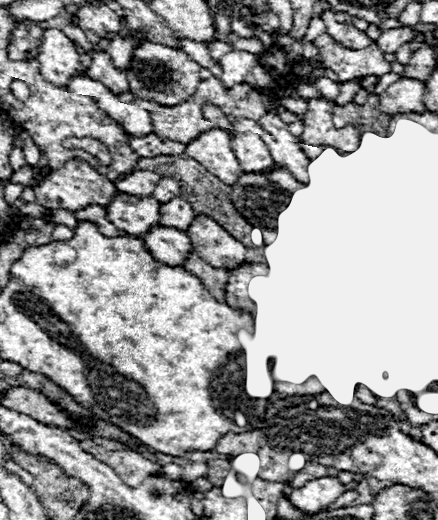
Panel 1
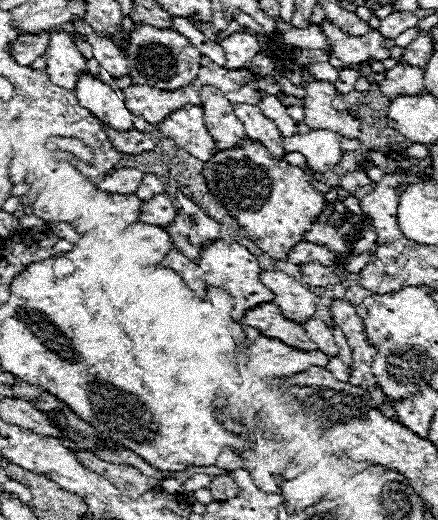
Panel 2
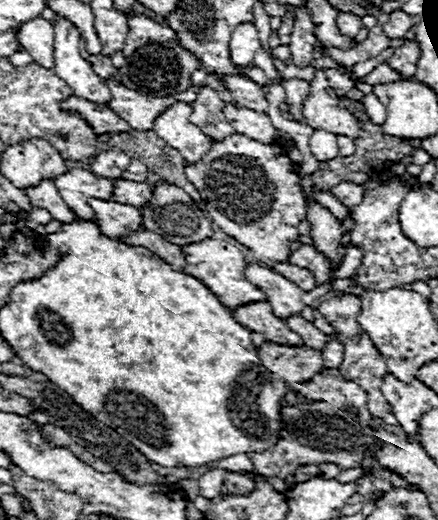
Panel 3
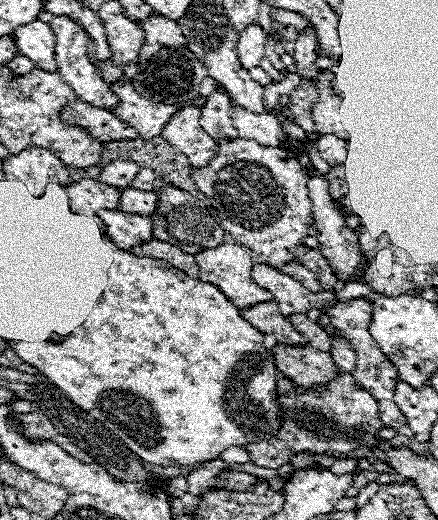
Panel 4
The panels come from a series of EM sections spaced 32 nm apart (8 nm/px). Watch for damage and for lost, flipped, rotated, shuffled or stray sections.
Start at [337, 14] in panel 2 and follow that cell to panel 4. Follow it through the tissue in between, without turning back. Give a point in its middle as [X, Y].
[327, 23]

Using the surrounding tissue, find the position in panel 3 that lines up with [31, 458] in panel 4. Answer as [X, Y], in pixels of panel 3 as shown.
[46, 469]

